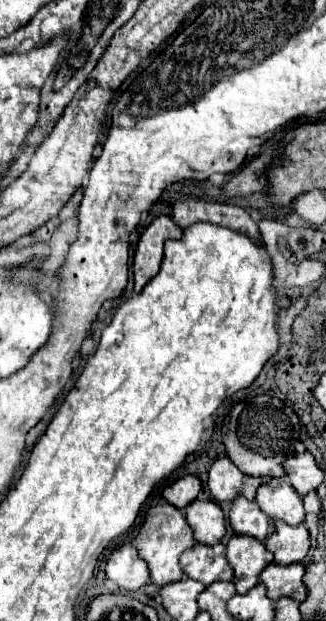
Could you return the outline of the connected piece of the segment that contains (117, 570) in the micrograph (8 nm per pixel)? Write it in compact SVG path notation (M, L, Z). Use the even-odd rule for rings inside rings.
M124 544L110 554L106 576L122 590L138 590L148 580L148 564L138 556L132 544Z

